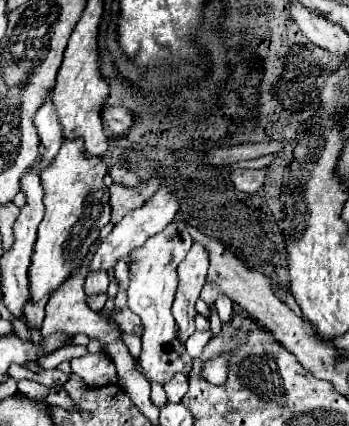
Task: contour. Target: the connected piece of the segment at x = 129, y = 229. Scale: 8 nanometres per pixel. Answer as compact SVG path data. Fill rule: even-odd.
M160 188L142 208L132 210L130 214L126 214L108 234L108 238L98 246L98 250L94 252L92 260L90 260L90 272L98 272L98 270L112 270L116 266L118 260L128 258L132 248L140 248L144 244L144 240L148 240L148 236L154 236L156 232L162 232L176 216L178 210L178 202L174 198L174 194L168 192L168 188Z

